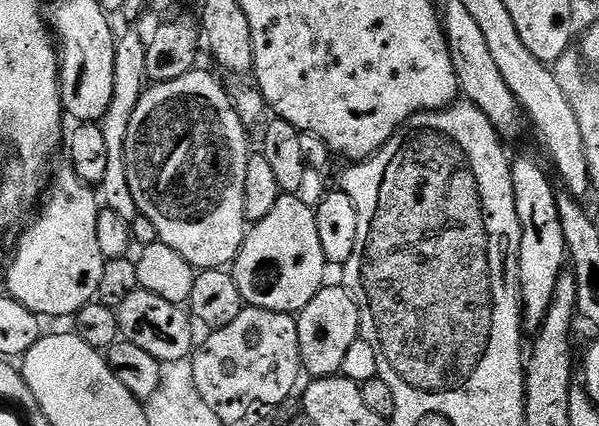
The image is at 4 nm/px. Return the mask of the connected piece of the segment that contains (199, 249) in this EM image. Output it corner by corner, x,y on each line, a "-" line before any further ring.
192,70
181,74
181,78
173,78
173,82
151,84
144,91
141,102
137,102
137,110
133,110
133,122
129,122
129,134
125,138
125,174
129,174
129,190
133,194
133,202
138,208
138,215
149,218
153,226
157,226
159,243
177,250
185,262
189,262
196,270
205,268
226,269
234,261
246,238
249,225
245,214
245,166
249,149
247,149
248,125
241,122
235,105
231,102
228,89
222,88
207,72

